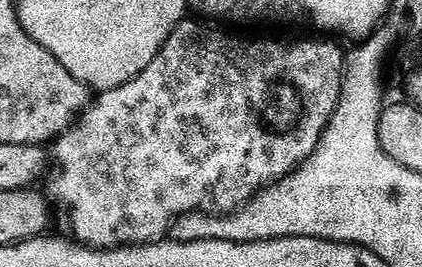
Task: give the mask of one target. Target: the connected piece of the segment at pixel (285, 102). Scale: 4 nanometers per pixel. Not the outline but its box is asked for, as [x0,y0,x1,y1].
[55,19,347,249]

